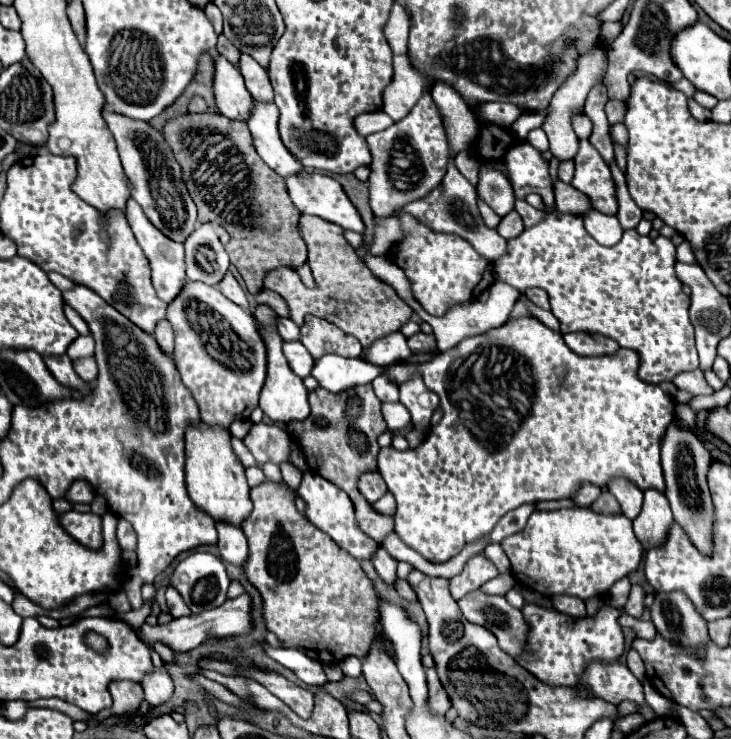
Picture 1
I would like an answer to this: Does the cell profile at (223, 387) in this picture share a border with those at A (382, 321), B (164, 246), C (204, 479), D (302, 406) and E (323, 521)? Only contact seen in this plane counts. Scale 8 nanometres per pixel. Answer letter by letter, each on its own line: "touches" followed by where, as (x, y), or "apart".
A: apart
B: touches (179, 293)
C: touches (214, 424)
D: touches (266, 356)
E: apart

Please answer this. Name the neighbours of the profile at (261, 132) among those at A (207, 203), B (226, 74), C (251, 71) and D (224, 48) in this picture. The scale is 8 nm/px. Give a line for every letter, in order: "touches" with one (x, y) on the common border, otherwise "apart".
A: touches (259, 155)
B: touches (249, 110)
C: touches (262, 100)
D: apart

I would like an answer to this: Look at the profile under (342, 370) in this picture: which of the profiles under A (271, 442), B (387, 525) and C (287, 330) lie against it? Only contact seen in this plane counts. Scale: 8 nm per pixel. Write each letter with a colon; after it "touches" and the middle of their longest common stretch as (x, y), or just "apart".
A: apart
B: touches (344, 389)
C: apart

